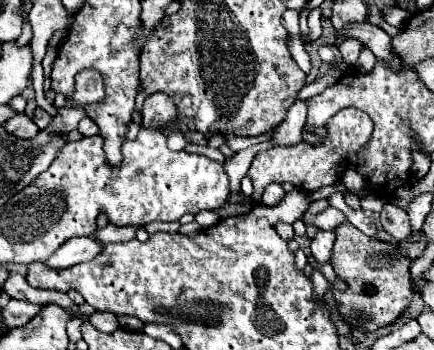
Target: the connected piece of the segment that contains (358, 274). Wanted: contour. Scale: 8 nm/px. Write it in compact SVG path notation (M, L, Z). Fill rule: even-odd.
M349 222L335 228L335 246L331 254L331 264L335 274L347 284L345 290L333 288L333 300L337 304L343 320L357 330L375 332L383 326L393 324L403 310L411 304L413 284L411 284L411 258L403 256L401 250L391 242L381 242L369 238Z

